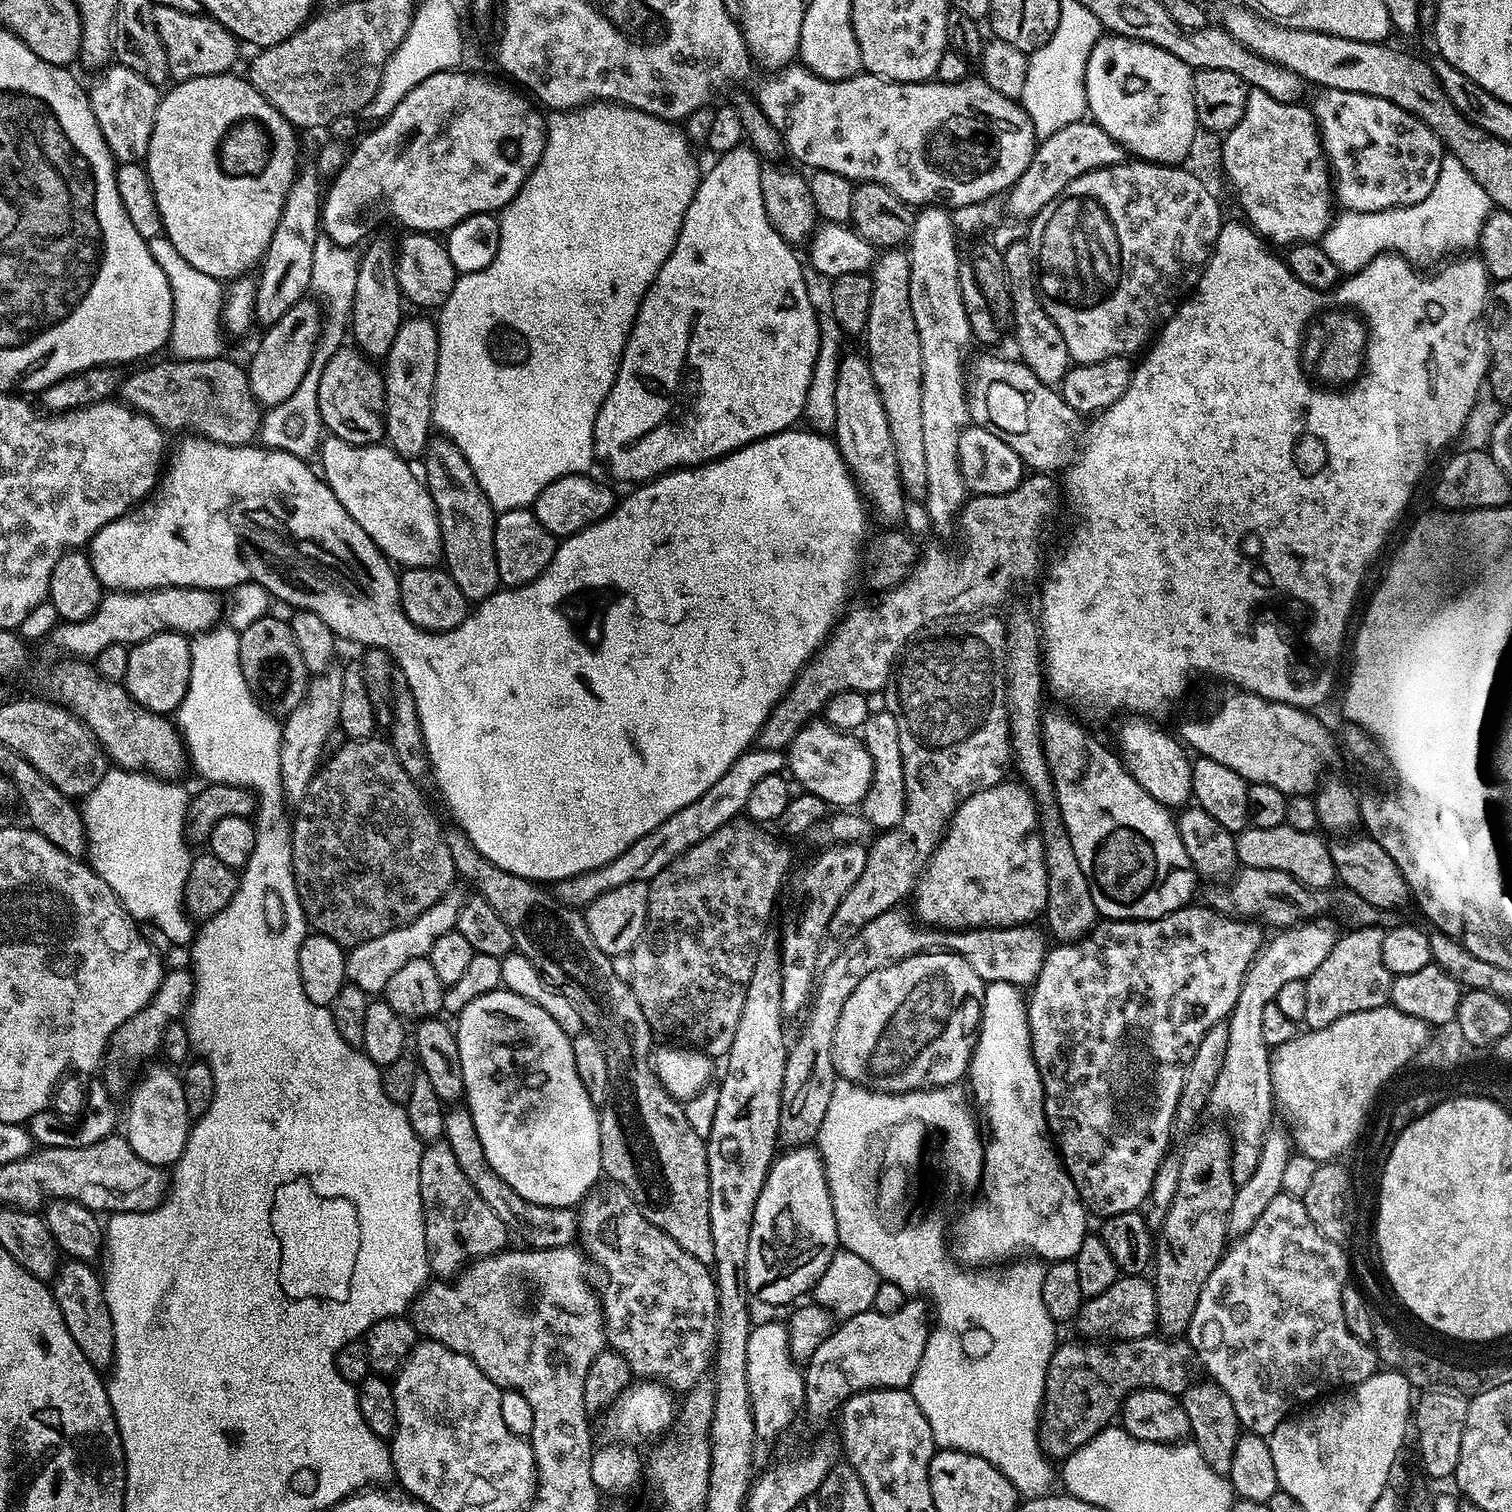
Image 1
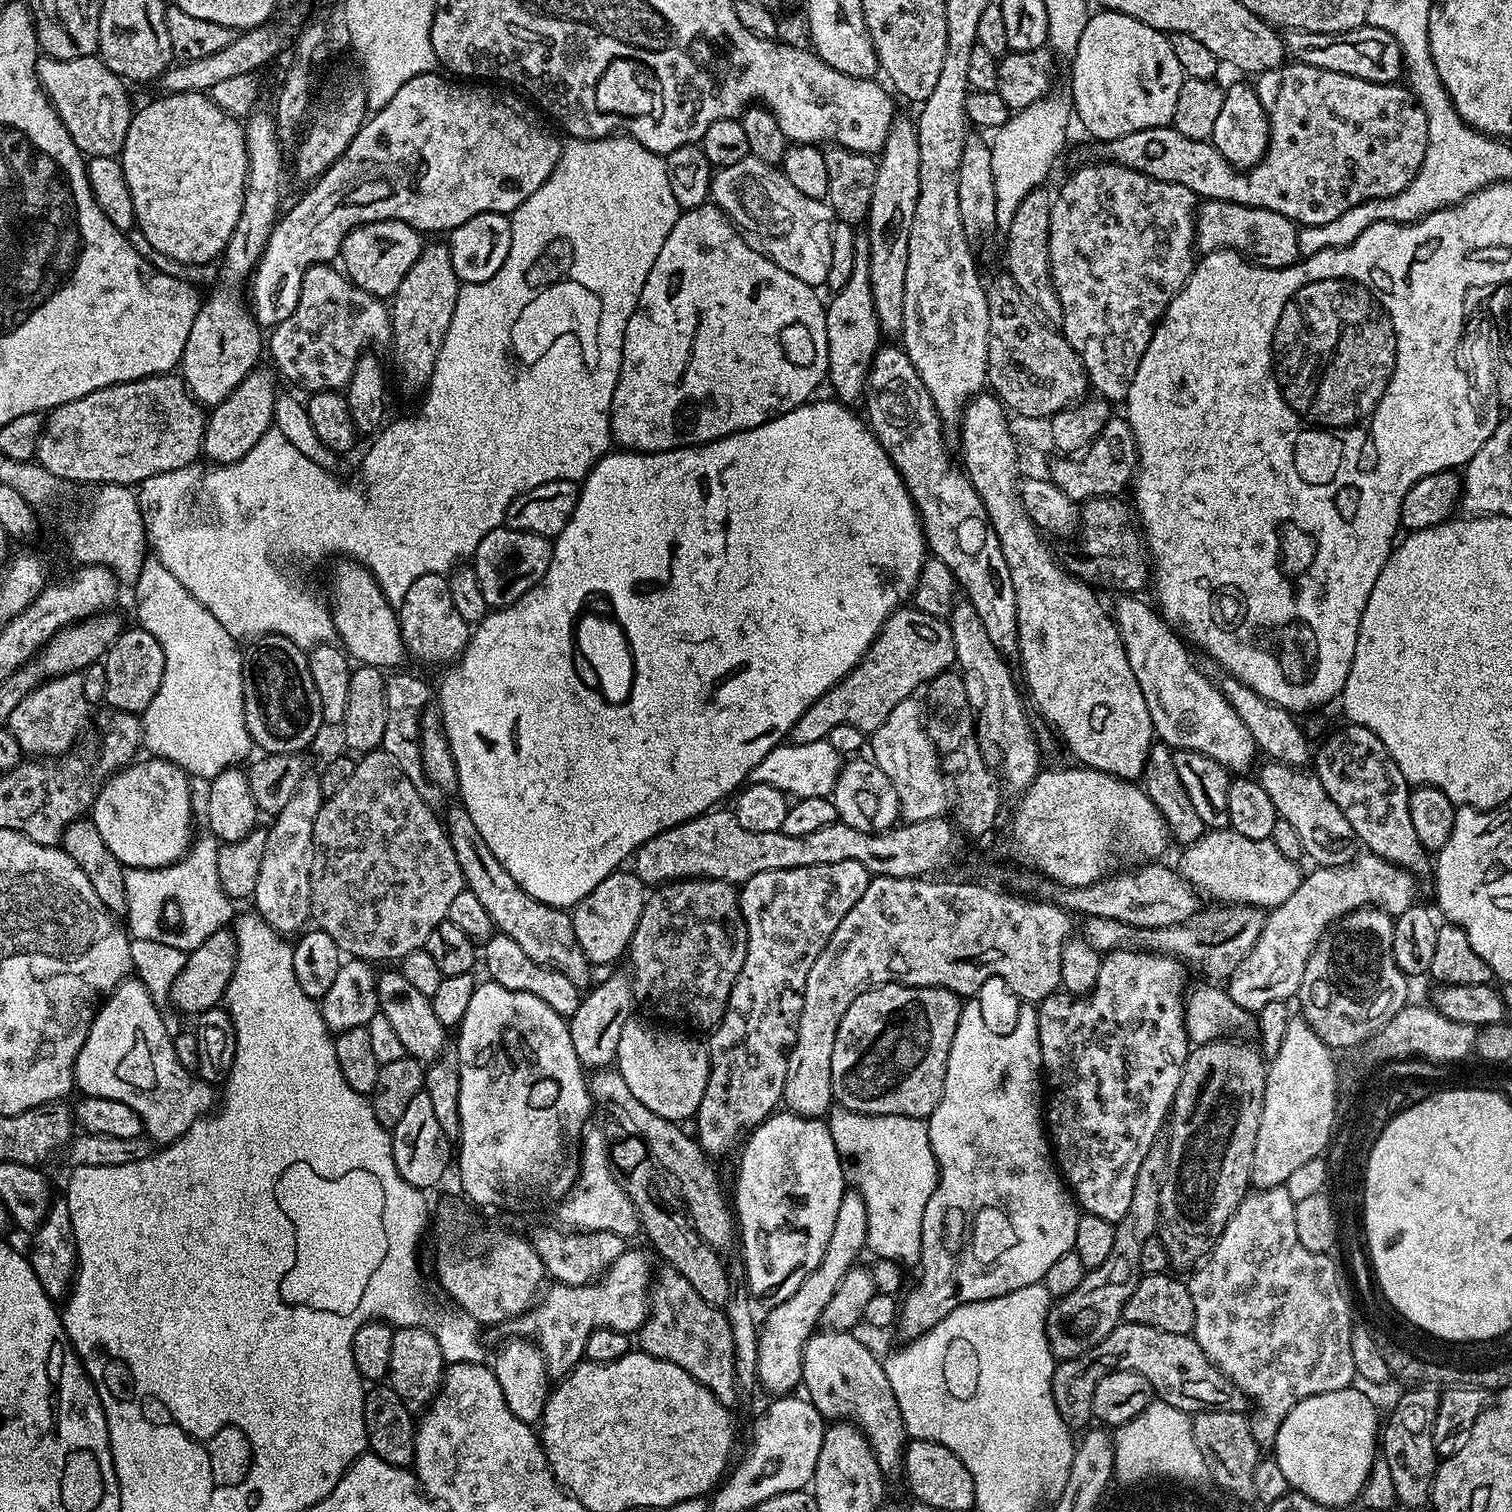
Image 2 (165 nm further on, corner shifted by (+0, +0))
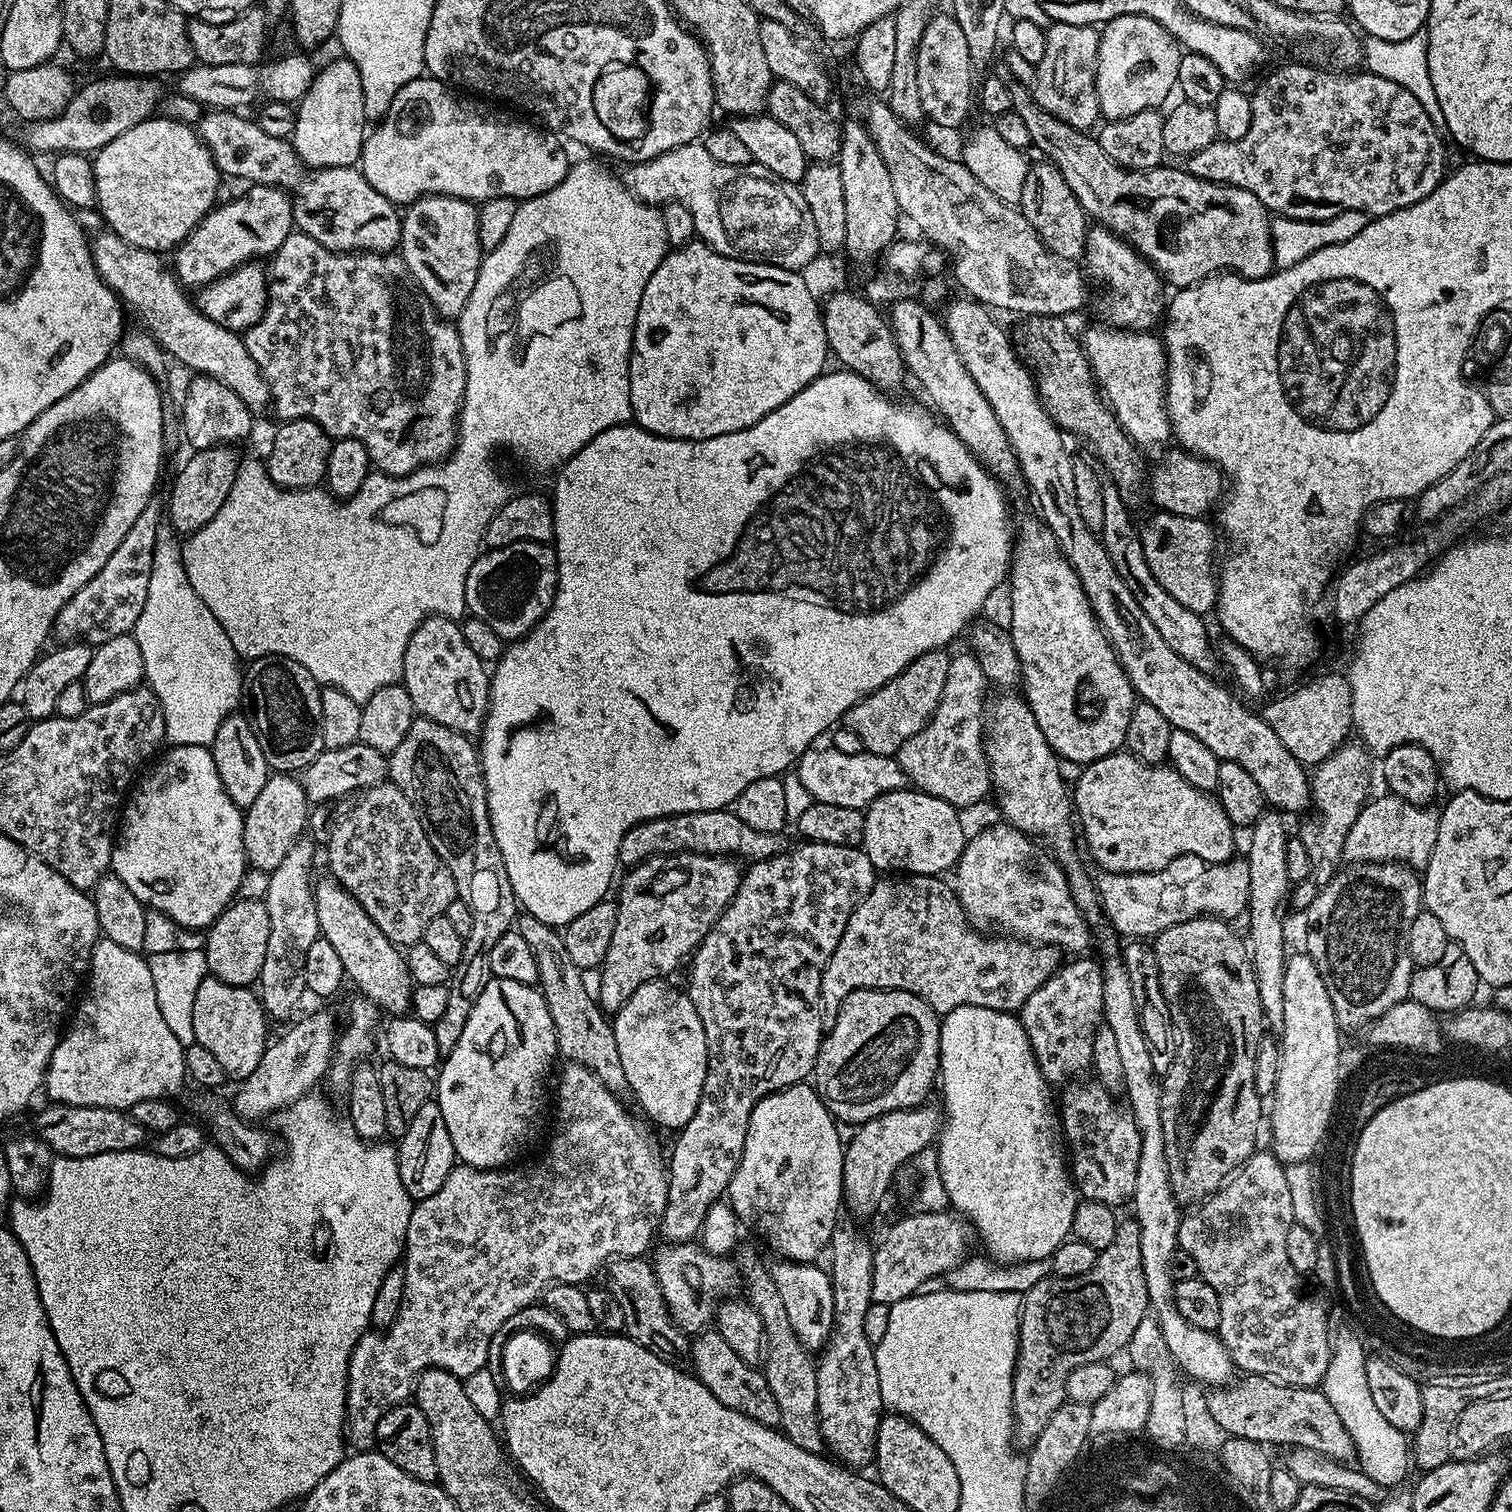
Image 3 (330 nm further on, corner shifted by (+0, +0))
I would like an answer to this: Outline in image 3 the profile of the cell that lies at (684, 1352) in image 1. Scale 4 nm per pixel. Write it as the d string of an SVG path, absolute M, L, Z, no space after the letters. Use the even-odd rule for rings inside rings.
M704 1330L691 1341L692 1368L696 1379L708 1387L710 1394L718 1398L730 1410L738 1410L750 1418L769 1426L779 1425L780 1411L778 1402L774 1402L774 1394L770 1394L770 1386L766 1382L763 1371L759 1367L746 1363L733 1348L727 1344L726 1338L715 1330Z

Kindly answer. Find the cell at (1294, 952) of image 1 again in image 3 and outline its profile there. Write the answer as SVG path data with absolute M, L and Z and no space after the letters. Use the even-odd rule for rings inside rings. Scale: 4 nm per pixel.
M1391 794L1369 799L1360 809L1358 818L1346 834L1344 860L1353 864L1387 864L1399 862L1413 870L1423 870L1434 854L1434 842L1438 842L1439 815L1428 806L1411 804Z

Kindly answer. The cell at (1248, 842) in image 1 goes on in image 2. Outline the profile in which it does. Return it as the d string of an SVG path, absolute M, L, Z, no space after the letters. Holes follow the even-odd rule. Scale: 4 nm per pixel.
M1231 830L1205 831L1202 839L1181 852L1184 853L1178 863L1180 875L1205 897L1213 896L1214 901L1230 906L1250 904L1265 910L1277 908L1298 890L1302 879L1301 865L1282 854L1271 839L1246 838Z

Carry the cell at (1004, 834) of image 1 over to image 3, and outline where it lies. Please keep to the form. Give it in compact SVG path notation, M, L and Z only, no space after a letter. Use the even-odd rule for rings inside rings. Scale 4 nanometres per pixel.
M1121 750L1113 752L1110 756L1104 756L1100 760L1093 760L1091 764L1083 769L1084 772L1076 780L1076 788L1074 784L1074 812L1078 817L1078 824L1084 827L1084 840L1088 843L1088 848L1092 851L1092 856L1101 865L1099 866L1105 872L1157 872L1165 868L1170 862L1174 862L1179 856L1197 856L1199 860L1203 860L1205 864L1225 864L1227 860L1233 859L1236 848L1237 829L1230 822L1230 818L1226 818L1226 810L1222 810L1220 801L1215 795L1198 790L1194 786L1190 786L1190 782L1186 782L1186 778L1182 778L1182 774L1178 774L1176 769L1171 766L1161 766L1158 764L1144 764L1137 756L1129 754L1127 751Z

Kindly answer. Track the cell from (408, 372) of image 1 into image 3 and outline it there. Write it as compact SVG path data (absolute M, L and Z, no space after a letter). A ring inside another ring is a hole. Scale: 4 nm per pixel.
M421 196L413 204L407 205L403 209L402 219L400 221L400 243L398 245L398 255L404 259L404 264L408 267L408 272L412 276L412 281L420 289L425 300L432 304L437 316L445 318L458 318L470 298L470 290L474 290L474 282L478 282L478 270L482 259L482 249L480 239L478 238L478 208L473 201L454 198L453 196Z

